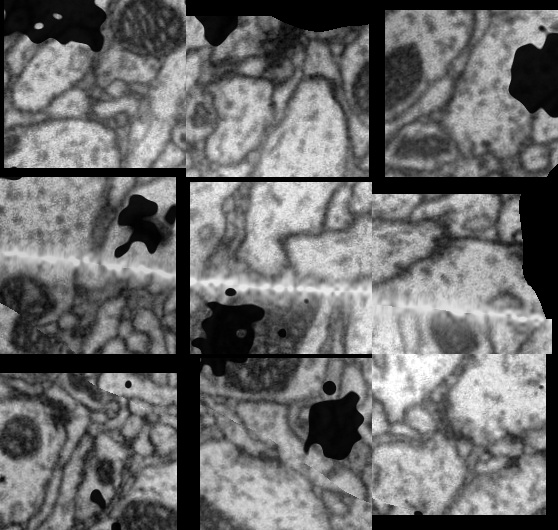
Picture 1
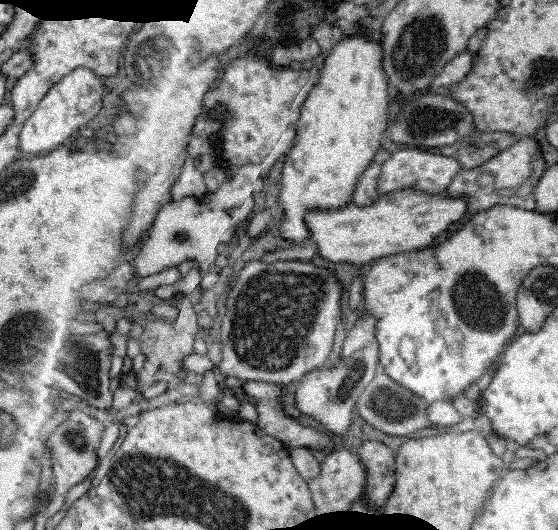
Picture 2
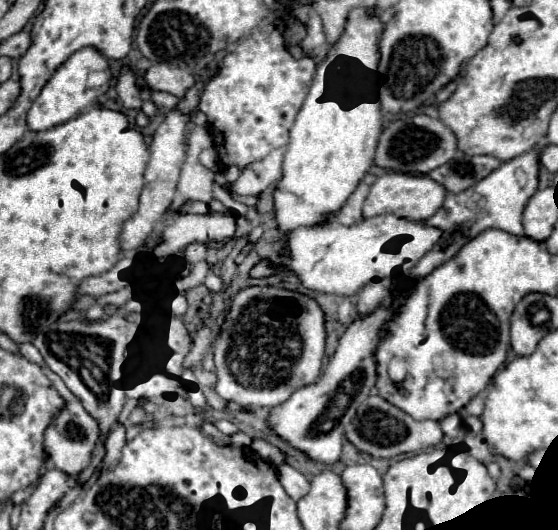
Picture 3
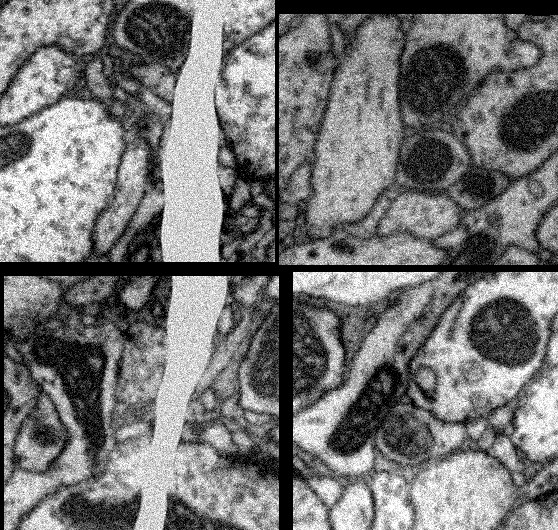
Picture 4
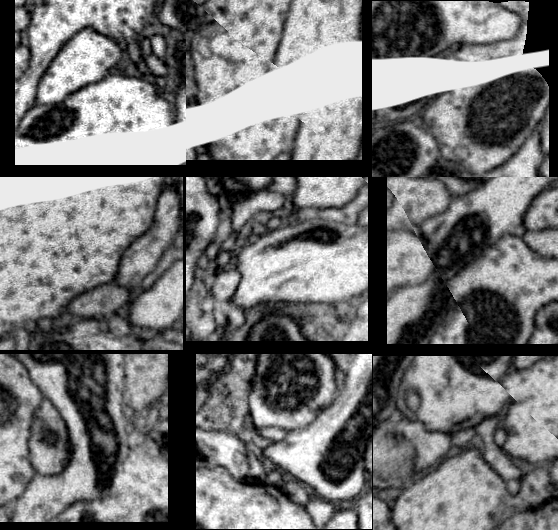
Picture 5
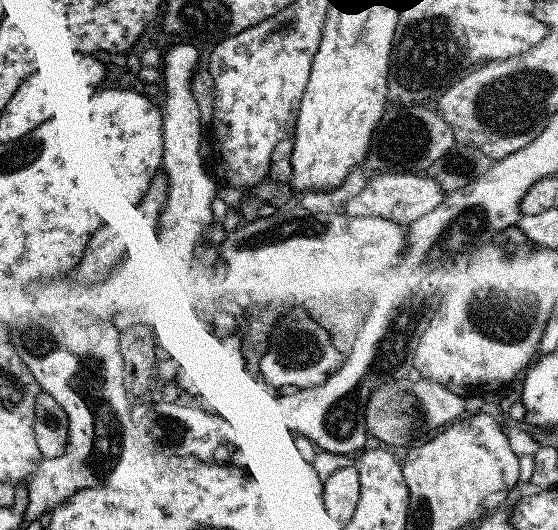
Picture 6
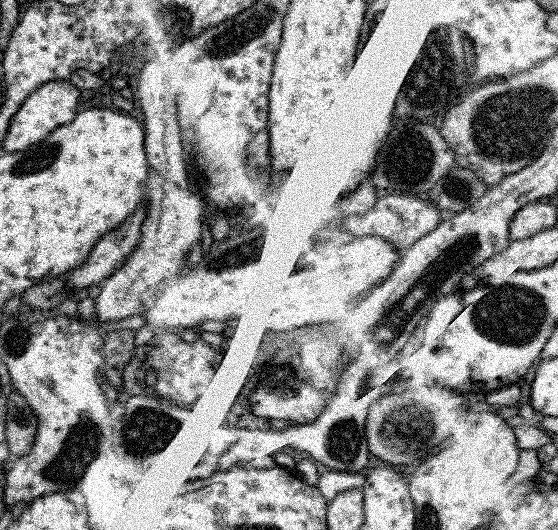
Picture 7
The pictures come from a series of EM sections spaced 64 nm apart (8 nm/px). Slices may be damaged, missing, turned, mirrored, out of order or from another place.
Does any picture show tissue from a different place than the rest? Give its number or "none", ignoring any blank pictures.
none

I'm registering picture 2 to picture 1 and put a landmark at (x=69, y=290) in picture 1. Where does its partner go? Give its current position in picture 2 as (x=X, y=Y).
(x=80, y=303)

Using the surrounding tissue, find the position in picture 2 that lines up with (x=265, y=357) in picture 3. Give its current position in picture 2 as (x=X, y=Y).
(x=275, y=334)

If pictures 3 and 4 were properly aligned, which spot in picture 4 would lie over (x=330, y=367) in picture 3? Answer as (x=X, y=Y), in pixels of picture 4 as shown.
(x=355, y=375)

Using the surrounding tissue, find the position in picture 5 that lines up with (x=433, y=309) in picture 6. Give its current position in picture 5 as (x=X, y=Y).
(x=433, y=332)

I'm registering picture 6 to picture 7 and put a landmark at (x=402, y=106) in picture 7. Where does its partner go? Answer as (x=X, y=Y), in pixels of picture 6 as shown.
(x=396, y=89)

